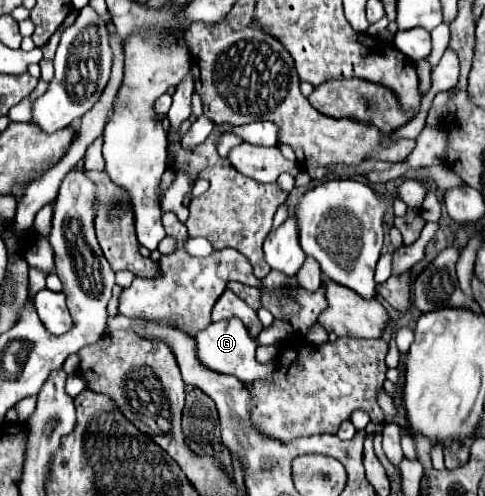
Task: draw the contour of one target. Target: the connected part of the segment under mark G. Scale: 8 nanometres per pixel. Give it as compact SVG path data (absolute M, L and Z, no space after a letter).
M228 318L220 322L212 322L206 330L198 332L196 336L196 346L198 346L198 358L202 360L204 366L208 366L214 372L220 374L232 374L242 382L254 382L254 380L270 380L272 372L276 368L274 362L270 364L258 364L256 362L256 348L258 340L248 334L246 326L238 318Z

